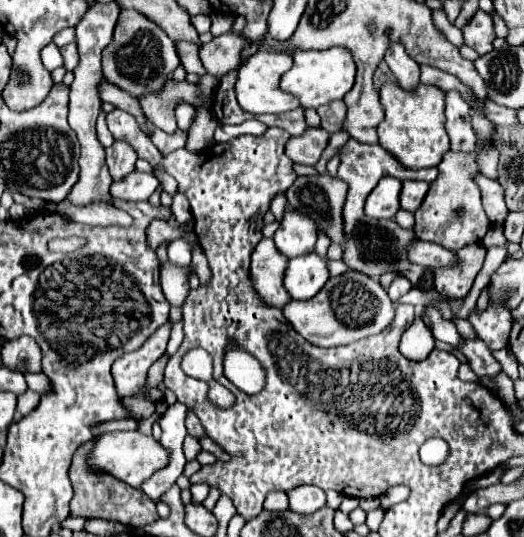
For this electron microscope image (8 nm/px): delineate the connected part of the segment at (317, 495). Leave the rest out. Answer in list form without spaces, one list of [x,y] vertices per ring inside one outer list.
[[[298,486],[288,492],[290,510],[296,514],[312,514],[326,506],[326,494],[318,486]]]

